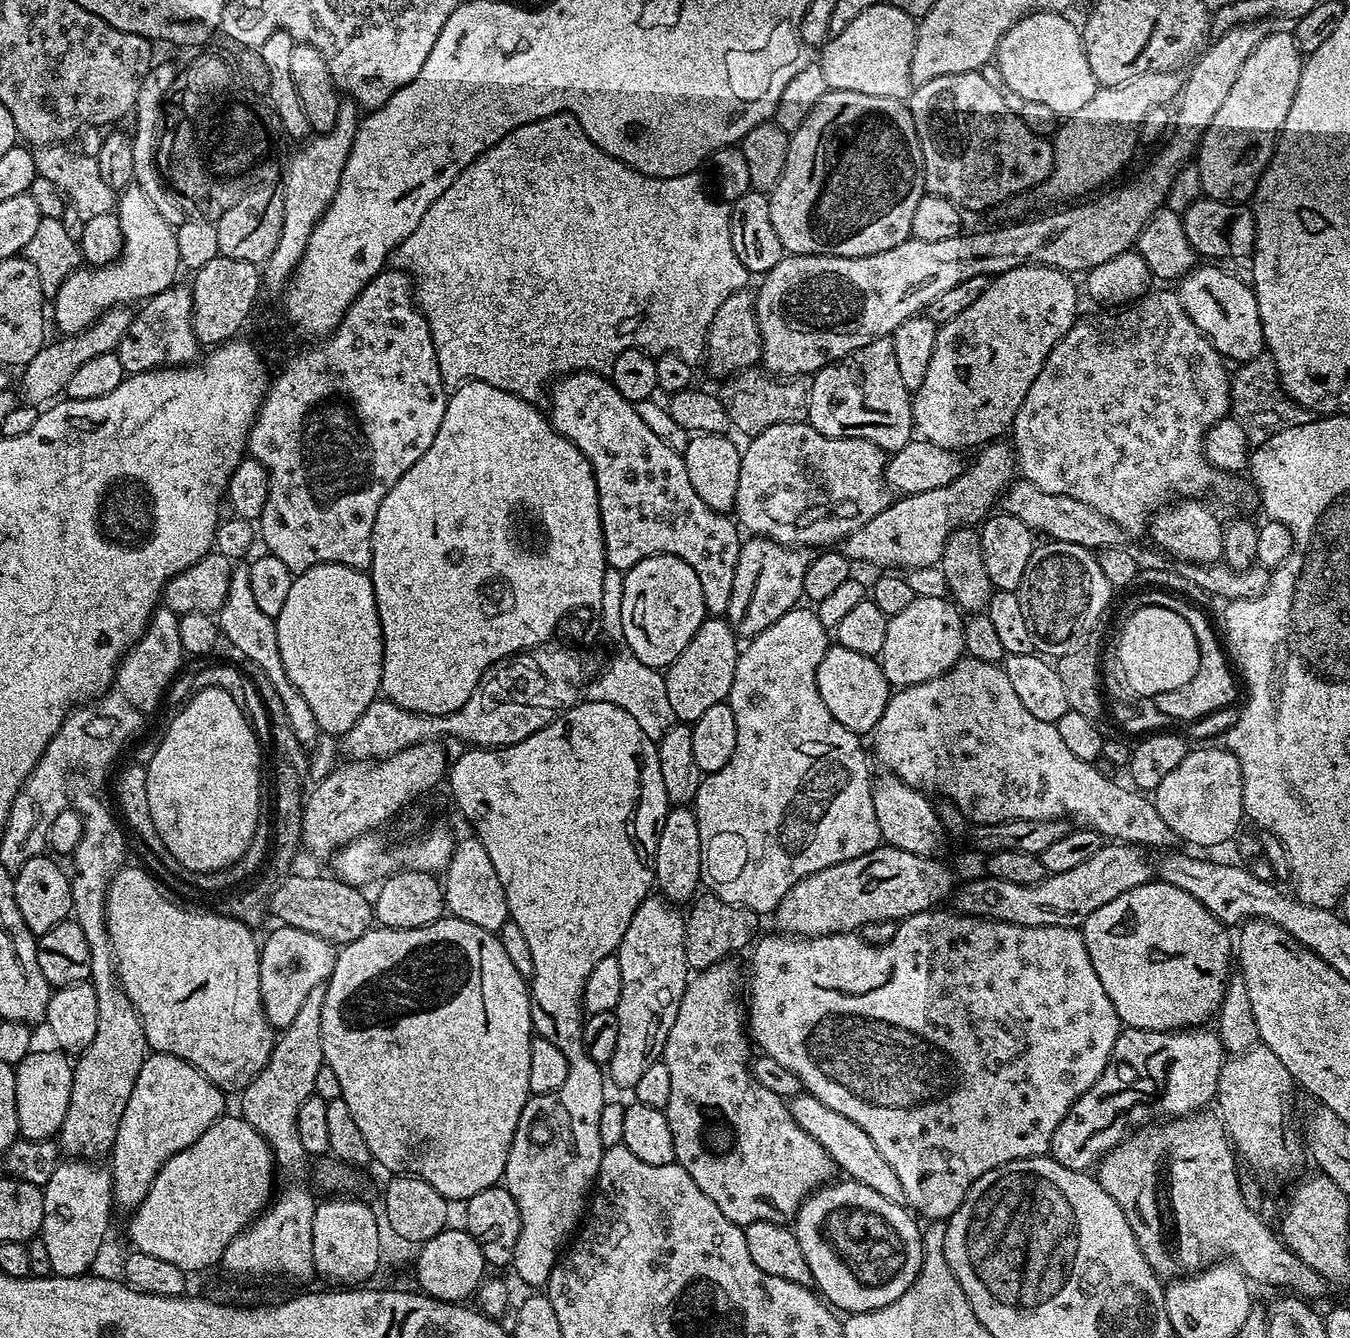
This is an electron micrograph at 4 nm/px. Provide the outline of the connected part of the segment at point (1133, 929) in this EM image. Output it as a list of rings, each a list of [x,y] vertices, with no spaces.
[[[1156,878],[1142,886],[1134,886],[1134,890],[1126,890],[1126,894],[1118,894],[1114,902],[1106,902],[1106,906],[1098,906],[1090,918],[1082,926],[1084,933],[1084,945],[1090,954],[1090,962],[1094,962],[1094,970],[1098,973],[1098,978],[1105,988],[1106,994],[1110,994],[1110,1002],[1114,1002],[1114,1010],[1118,1014],[1121,1025],[1130,1028],[1141,1028],[1151,1032],[1171,1032],[1173,1030],[1187,1030],[1197,1026],[1204,1026],[1215,1017],[1220,1010],[1220,1003],[1224,997],[1224,985],[1230,979],[1228,963],[1234,960],[1234,940],[1228,937],[1229,929],[1198,898],[1190,898],[1186,890],[1178,890],[1178,886],[1165,884],[1163,880]]]

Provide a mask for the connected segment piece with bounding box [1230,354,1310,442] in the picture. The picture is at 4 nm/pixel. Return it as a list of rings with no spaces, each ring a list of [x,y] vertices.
[[[1263,354],[1256,360],[1241,363],[1230,376],[1232,385],[1231,415],[1242,422],[1244,429],[1253,441],[1268,439],[1274,430],[1288,427],[1289,424],[1304,424],[1310,419],[1307,408],[1294,402],[1281,391],[1280,382],[1276,375],[1276,364],[1271,356]]]

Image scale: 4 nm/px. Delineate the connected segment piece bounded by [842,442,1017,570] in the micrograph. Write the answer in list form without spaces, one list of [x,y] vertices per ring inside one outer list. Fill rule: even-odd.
[[[1004,442],[983,445],[975,453],[976,461],[973,464],[971,461],[954,482],[922,494],[893,499],[882,514],[870,518],[866,526],[845,537],[842,541],[844,555],[852,562],[869,560],[872,564],[881,564],[884,570],[939,565],[948,536],[961,525],[979,525],[997,507],[1005,488],[1012,483],[1017,471],[1016,454],[1009,445],[1007,448],[1000,443]]]

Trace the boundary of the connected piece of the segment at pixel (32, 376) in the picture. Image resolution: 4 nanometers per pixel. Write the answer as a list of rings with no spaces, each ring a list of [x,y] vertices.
[[[117,306],[108,312],[102,312],[89,328],[83,328],[75,334],[64,334],[53,342],[45,343],[44,347],[30,358],[30,362],[23,365],[20,376],[19,395],[25,405],[44,406],[55,401],[63,393],[66,382],[82,367],[82,362],[95,358],[98,354],[115,352],[120,346],[120,340],[130,326],[134,312],[131,307]]]

